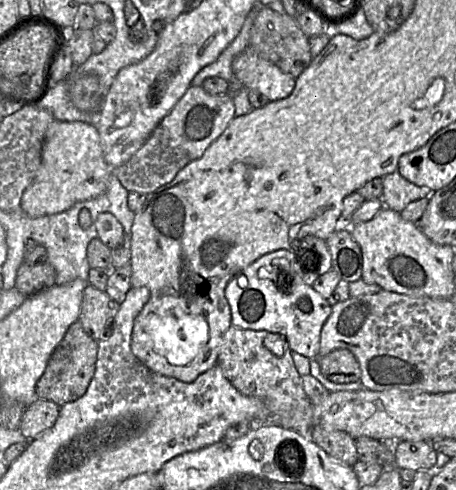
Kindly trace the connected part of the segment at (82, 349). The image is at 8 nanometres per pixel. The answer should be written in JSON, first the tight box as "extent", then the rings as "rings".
{"extent":[37,320,98,406],"rings":[[[79,320],[75,321],[53,351],[43,375],[37,382],[38,397],[62,406],[83,396],[95,374],[97,353],[98,341],[85,332]]]}

